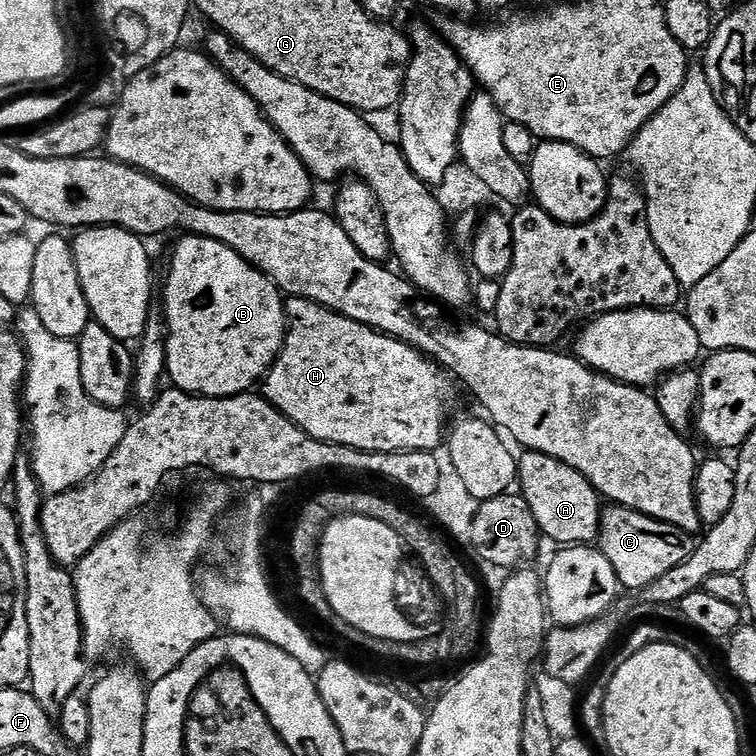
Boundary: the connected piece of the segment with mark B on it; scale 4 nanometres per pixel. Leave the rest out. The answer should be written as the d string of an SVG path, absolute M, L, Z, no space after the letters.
M185 235L184 240L176 244L176 249L172 252L172 261L168 264L168 277L164 280L164 316L167 320L167 379L172 379L171 383L184 392L190 392L194 396L242 396L253 391L252 388L261 383L267 376L269 368L275 362L276 356L280 352L280 347L284 345L284 334L286 331L286 317L284 314L285 297L279 288L273 284L270 277L257 270L250 262L246 262L237 252L230 250L222 242L214 242L205 236Z

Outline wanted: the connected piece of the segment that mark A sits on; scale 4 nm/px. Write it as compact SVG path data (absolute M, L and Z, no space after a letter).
M525 451L518 460L518 492L530 502L541 533L556 546L588 546L600 535L602 497L578 470L541 452Z

